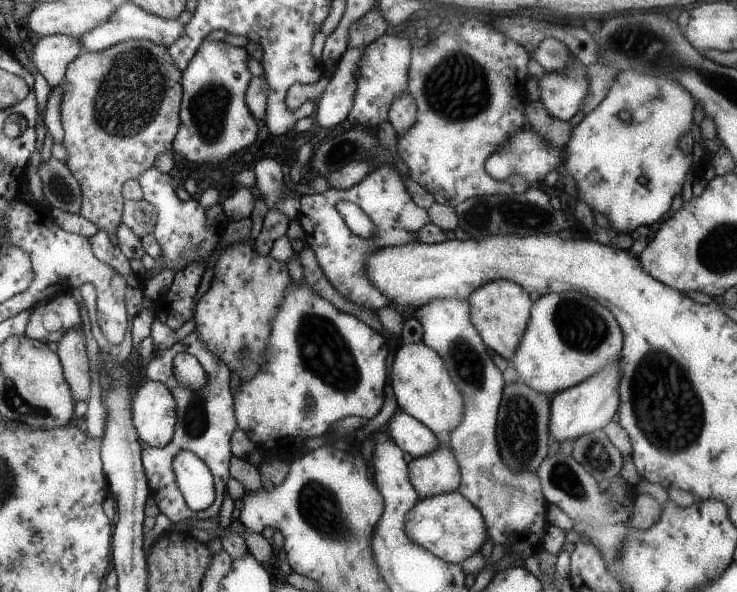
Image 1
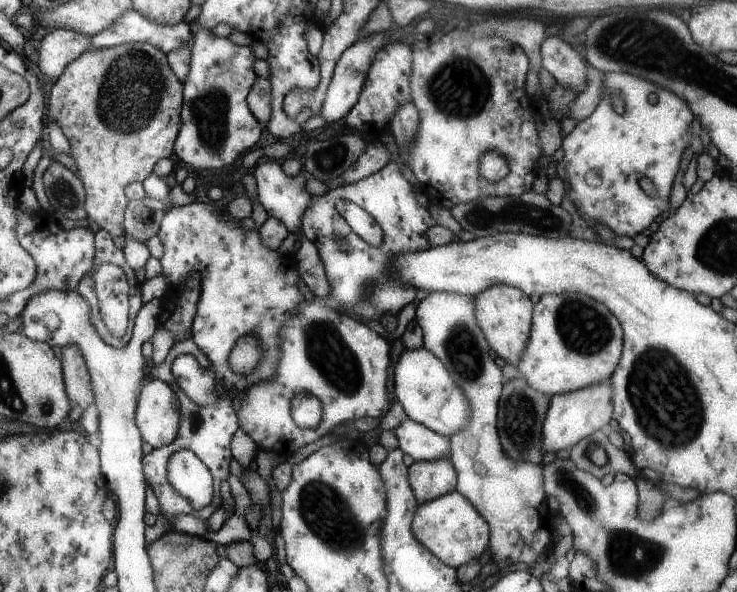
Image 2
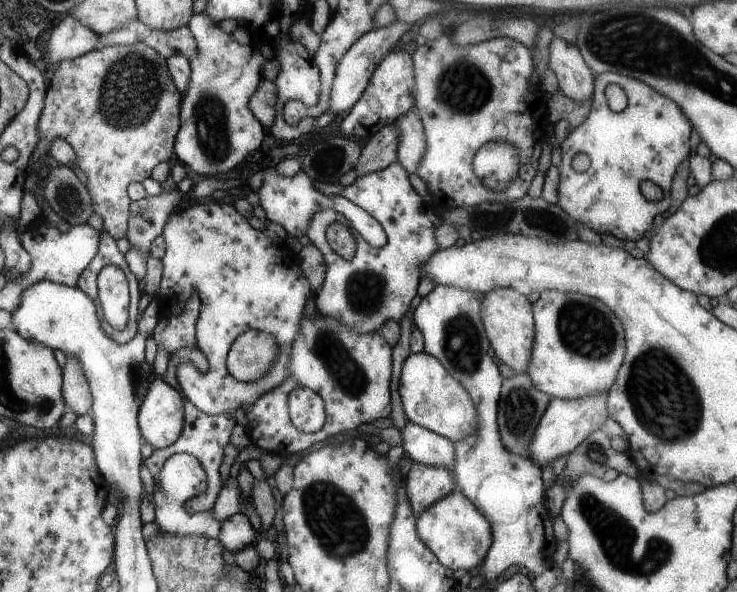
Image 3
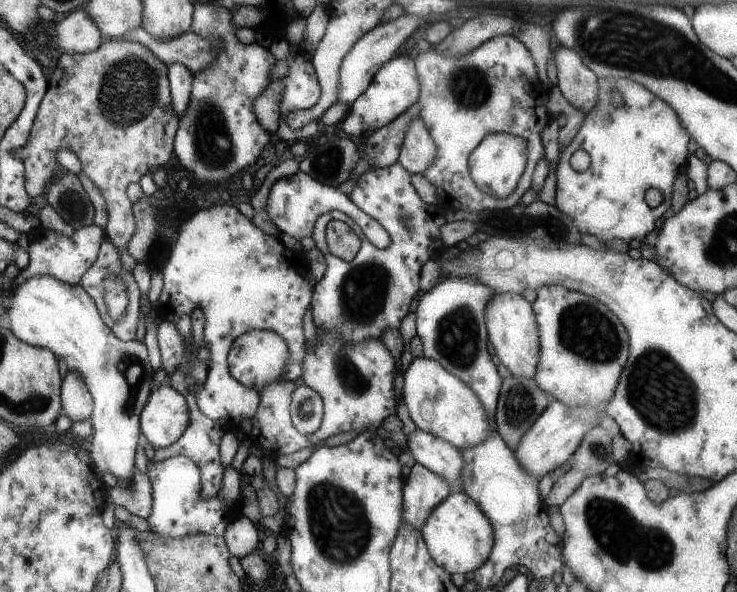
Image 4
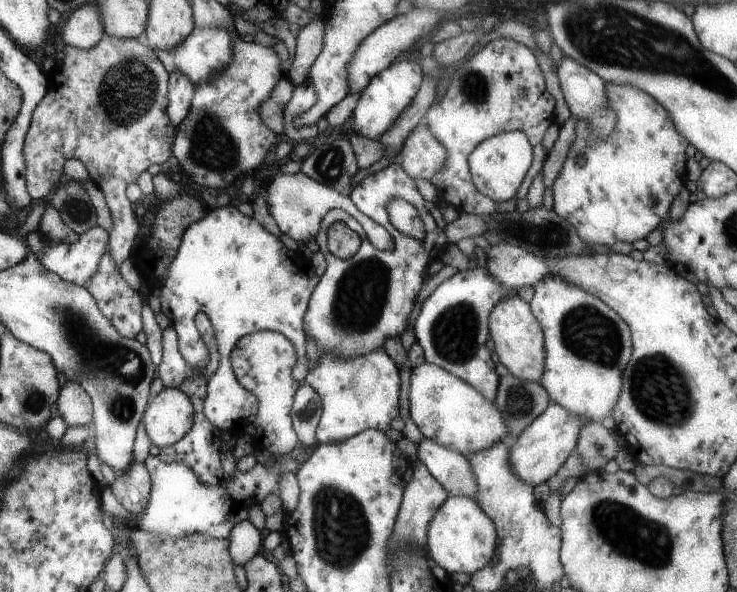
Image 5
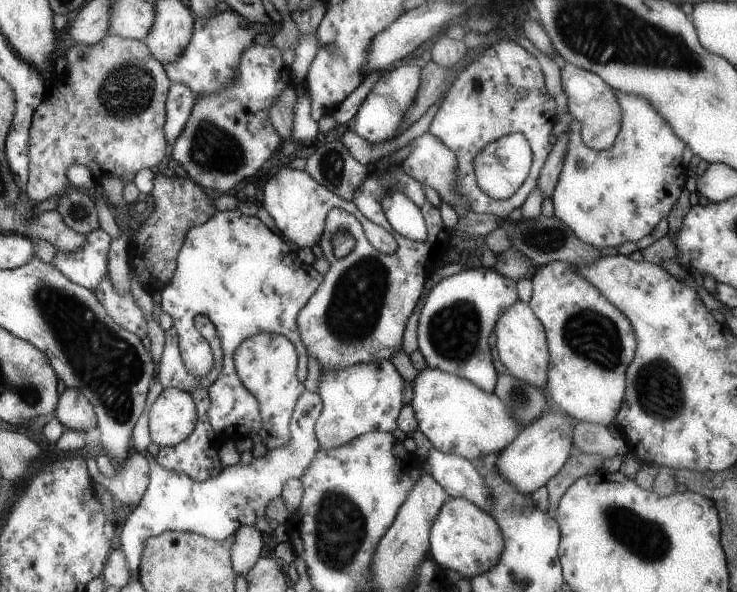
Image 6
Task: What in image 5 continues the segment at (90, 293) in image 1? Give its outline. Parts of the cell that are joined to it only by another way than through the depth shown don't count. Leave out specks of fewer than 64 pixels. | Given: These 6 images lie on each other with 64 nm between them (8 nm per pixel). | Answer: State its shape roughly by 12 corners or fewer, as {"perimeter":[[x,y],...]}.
{"perimeter":[[111,252],[87,288],[125,338],[143,330],[143,296]]}

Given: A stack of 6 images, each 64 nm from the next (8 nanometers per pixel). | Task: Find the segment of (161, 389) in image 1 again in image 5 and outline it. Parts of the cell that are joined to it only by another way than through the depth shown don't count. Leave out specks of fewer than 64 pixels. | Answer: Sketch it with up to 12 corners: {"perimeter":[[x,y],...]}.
{"perimeter":[[163,388],[143,418],[157,448],[171,448],[195,426],[195,404]]}

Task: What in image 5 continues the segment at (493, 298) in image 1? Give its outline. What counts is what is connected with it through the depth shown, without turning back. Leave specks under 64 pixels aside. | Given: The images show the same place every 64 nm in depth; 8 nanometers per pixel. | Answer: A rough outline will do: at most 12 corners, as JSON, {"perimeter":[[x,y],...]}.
{"perimeter":[[501,300],[489,318],[497,360],[541,382],[545,336],[529,302]]}

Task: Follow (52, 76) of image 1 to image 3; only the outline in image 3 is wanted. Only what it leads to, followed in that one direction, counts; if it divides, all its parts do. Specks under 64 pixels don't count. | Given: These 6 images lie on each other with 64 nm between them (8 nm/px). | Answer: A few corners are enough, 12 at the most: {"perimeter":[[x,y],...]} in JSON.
{"perimeter":[[65,16],[43,60],[61,64],[101,48],[101,36]]}

